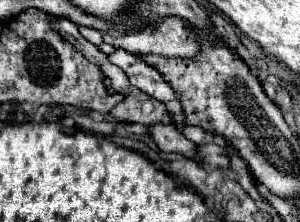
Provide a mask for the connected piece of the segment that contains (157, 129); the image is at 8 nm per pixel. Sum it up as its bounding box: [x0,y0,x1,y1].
[149,123,197,159]

